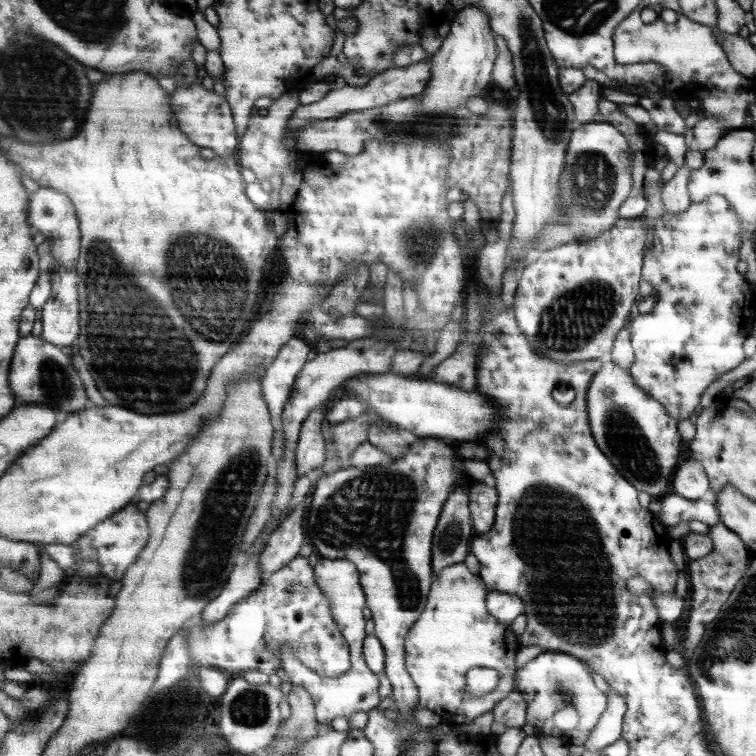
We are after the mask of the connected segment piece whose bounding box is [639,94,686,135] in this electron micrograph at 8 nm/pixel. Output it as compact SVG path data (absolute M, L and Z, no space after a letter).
M666 94L662 96L660 102L654 102L647 95L640 96L640 106L648 110L651 119L656 124L656 128L678 135L683 135L686 120L674 108L674 100L670 100Z

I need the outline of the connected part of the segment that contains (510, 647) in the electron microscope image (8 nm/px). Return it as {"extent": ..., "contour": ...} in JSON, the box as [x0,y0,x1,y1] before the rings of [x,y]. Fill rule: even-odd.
{"extent":[405,563,520,725],"contour":[[[464,563],[453,564],[438,571],[434,581],[434,592],[430,592],[428,606],[422,612],[422,620],[410,628],[410,640],[405,640],[406,668],[414,672],[414,684],[418,684],[418,693],[422,700],[419,704],[432,711],[442,720],[454,725],[471,724],[475,718],[492,710],[500,700],[508,696],[514,688],[514,672],[516,672],[516,652],[520,648],[516,634],[512,632],[510,624],[502,624],[489,610],[486,610],[486,587],[481,576],[468,572]],[[473,668],[494,670],[500,678],[500,684],[492,690],[488,696],[476,696],[470,698],[468,688],[468,676]]]}

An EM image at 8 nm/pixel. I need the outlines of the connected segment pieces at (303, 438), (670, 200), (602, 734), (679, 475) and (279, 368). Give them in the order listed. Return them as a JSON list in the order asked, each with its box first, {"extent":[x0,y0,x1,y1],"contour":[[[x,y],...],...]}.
[{"extent":[296,405,326,488],"contour":[[[324,405],[314,409],[302,423],[296,446],[297,479],[309,475],[312,488],[315,487],[316,475],[314,470],[320,468],[326,460],[326,443],[322,433],[322,422],[325,420]]]},{"extent":[662,162,693,216],"contour":[[[684,162],[682,168],[678,168],[675,176],[666,182],[662,187],[662,202],[664,213],[674,216],[682,214],[693,203],[689,194],[690,171],[692,168]]]},{"extent":[584,688,626,752],"contour":[[[612,688],[608,690],[608,696],[610,696],[610,704],[606,707],[606,712],[602,713],[597,726],[584,744],[585,750],[588,752],[604,750],[606,746],[610,746],[620,739],[622,718],[626,712],[626,700],[622,700],[622,696],[616,694]]]},{"extent":[673,458,711,500],"contour":[[[696,458],[682,462],[677,468],[673,481],[674,493],[690,500],[698,500],[710,495],[711,485],[706,470]]]},{"extent":[262,336,313,421],"contour":[[[296,336],[278,351],[278,358],[264,368],[262,378],[262,396],[269,404],[269,411],[274,421],[282,415],[282,409],[288,402],[292,387],[295,385],[298,373],[302,370],[308,352],[313,345],[301,336]]]}]

